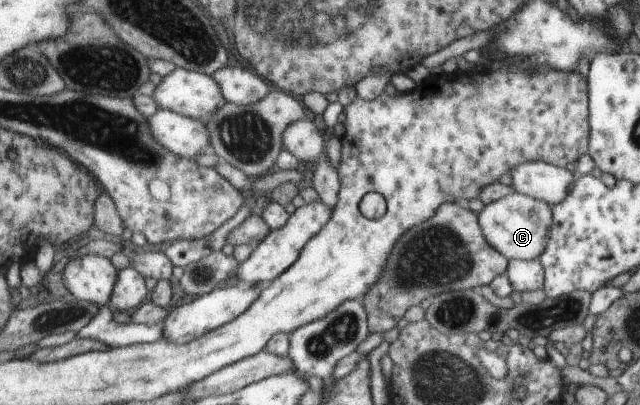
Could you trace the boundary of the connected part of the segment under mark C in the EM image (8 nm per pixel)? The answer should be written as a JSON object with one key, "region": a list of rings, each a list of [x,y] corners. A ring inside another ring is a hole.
{"region":[[[521,193],[507,194],[491,204],[483,205],[476,216],[485,240],[497,252],[501,252],[501,256],[520,261],[537,259],[544,251],[545,244],[548,244],[545,234],[547,228],[552,226],[551,210],[541,199]]]}

